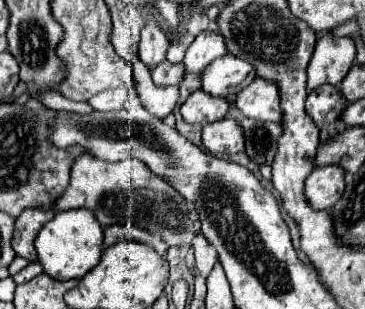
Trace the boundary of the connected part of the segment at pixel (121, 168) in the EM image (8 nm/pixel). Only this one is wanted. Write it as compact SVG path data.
M82 154L76 158L70 172L70 184L54 202L54 208L58 212L70 208L92 208L96 220L102 226L132 224L158 234L168 246L190 246L200 230L194 210L186 198L176 192L164 178L152 174L148 166L134 158L122 162L106 162L98 160L96 156Z

